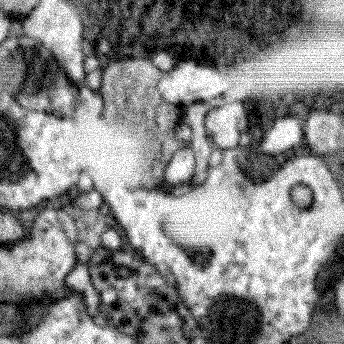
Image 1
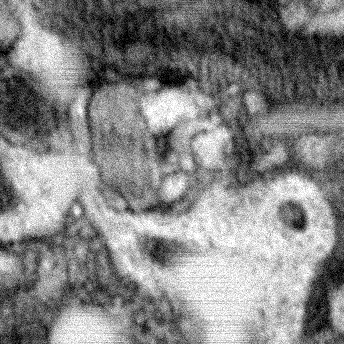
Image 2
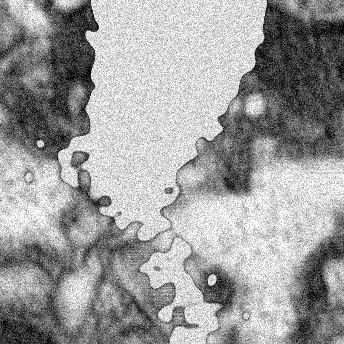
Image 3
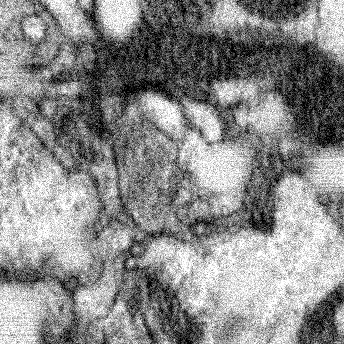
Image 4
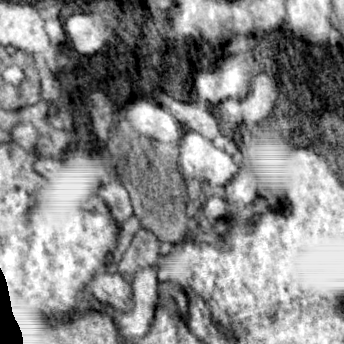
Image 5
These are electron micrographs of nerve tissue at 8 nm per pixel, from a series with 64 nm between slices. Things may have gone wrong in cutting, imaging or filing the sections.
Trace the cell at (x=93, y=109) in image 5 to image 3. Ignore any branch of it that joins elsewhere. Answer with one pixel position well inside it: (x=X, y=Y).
(x=76, y=94)

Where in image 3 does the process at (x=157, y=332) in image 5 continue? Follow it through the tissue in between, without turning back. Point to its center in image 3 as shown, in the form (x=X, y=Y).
(x=108, y=300)

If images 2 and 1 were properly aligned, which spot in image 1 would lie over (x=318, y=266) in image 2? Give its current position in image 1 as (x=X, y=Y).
(x=325, y=248)

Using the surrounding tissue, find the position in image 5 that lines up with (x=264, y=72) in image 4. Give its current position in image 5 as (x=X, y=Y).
(x=246, y=59)

